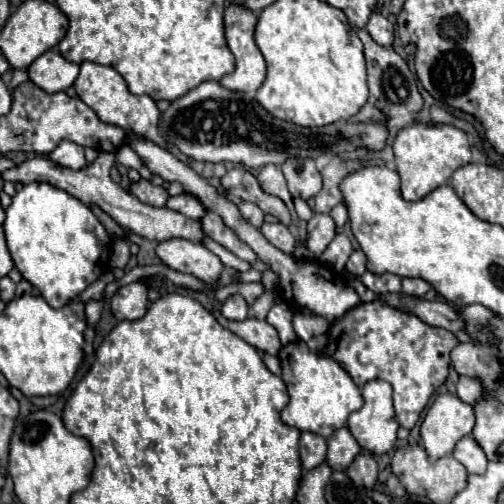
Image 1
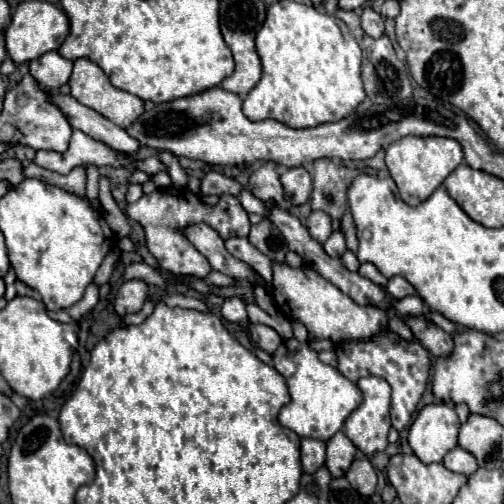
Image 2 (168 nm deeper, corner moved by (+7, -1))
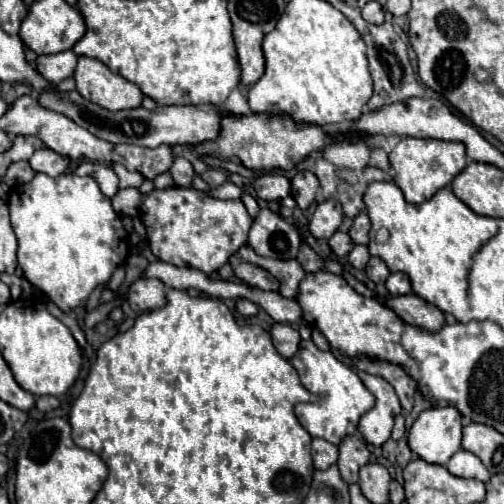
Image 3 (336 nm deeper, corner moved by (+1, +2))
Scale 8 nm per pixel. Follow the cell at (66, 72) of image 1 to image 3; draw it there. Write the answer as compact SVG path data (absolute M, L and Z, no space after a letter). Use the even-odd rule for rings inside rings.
M62 51L62 53L54 53L54 55L38 55L36 69L46 81L58 85L60 81L74 75L76 61L78 61L78 57L74 55L74 51Z

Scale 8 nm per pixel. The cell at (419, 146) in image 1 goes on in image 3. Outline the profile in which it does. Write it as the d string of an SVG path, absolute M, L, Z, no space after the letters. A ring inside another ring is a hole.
M404 137L390 153L390 165L394 169L394 183L402 189L408 203L424 203L428 201L438 189L448 187L452 179L466 167L466 147L454 141L440 141L440 139L418 139L418 137Z

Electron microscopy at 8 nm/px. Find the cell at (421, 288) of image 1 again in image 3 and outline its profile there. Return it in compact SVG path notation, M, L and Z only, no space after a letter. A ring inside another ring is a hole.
M392 273L388 279L386 279L386 289L390 295L406 295L412 291L412 285L410 285L410 279L406 277L406 273Z

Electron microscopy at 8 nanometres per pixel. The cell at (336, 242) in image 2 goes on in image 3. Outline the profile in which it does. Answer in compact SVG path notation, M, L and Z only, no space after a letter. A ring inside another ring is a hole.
M336 231L336 233L328 239L328 245L330 245L330 249L332 249L332 253L334 253L336 257L346 257L346 255L350 253L350 249L354 247L350 235L348 235L348 233L342 233L342 231Z

